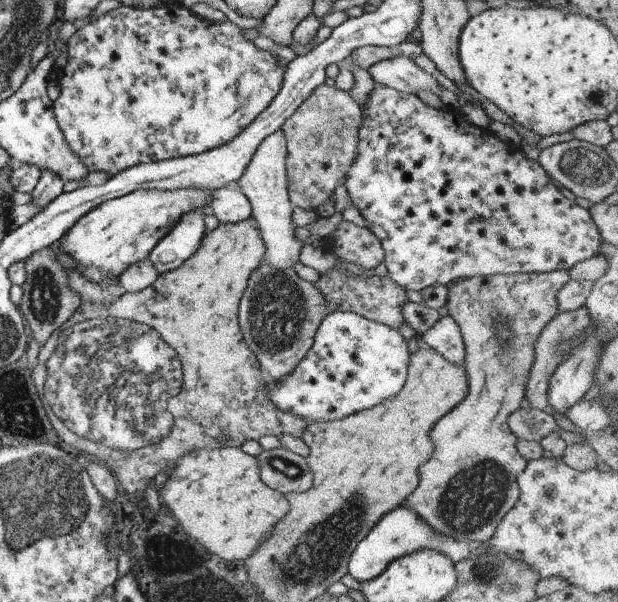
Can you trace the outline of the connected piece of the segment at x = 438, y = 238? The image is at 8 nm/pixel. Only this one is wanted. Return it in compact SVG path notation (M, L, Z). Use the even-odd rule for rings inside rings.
M376 84L367 104L362 107L363 124L359 131L356 161L348 170L345 186L354 206L366 219L369 229L382 244L388 276L406 291L421 291L428 286L444 284L447 287L456 278L486 277L491 275L518 275L521 273L548 273L570 271L576 264L600 254L601 237L591 213L566 196L552 183L551 178L537 162L527 158L519 147L500 141L489 130L470 124L457 110L428 106L414 94L400 93L391 87Z

